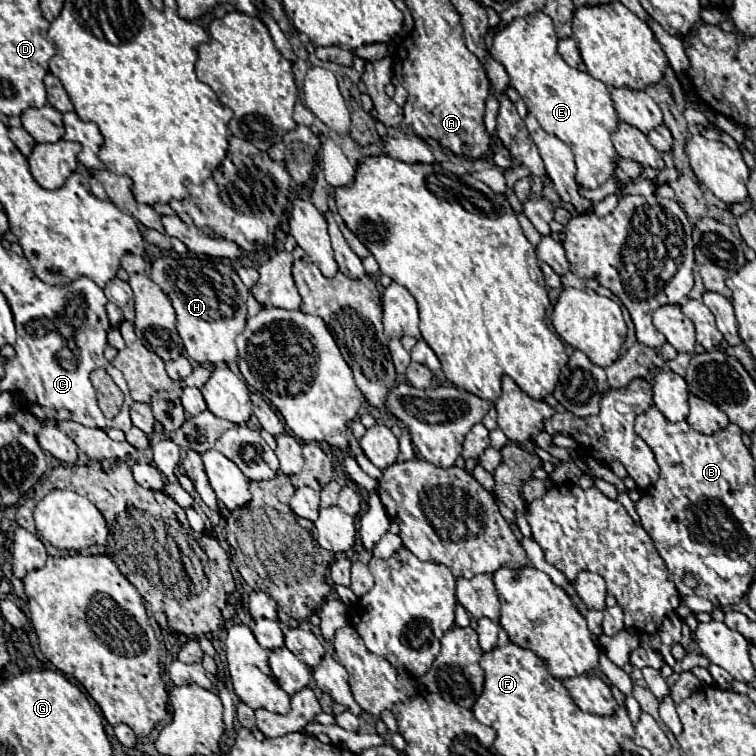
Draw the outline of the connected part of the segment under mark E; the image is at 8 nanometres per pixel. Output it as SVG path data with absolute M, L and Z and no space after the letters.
M544 12L516 18L508 28L494 36L492 58L500 62L508 76L510 86L518 90L528 106L528 112L540 126L570 146L576 156L576 182L582 188L602 186L616 168L618 154L610 136L616 132L618 116L612 106L610 90L604 82L568 66L556 52L556 32L552 20Z

